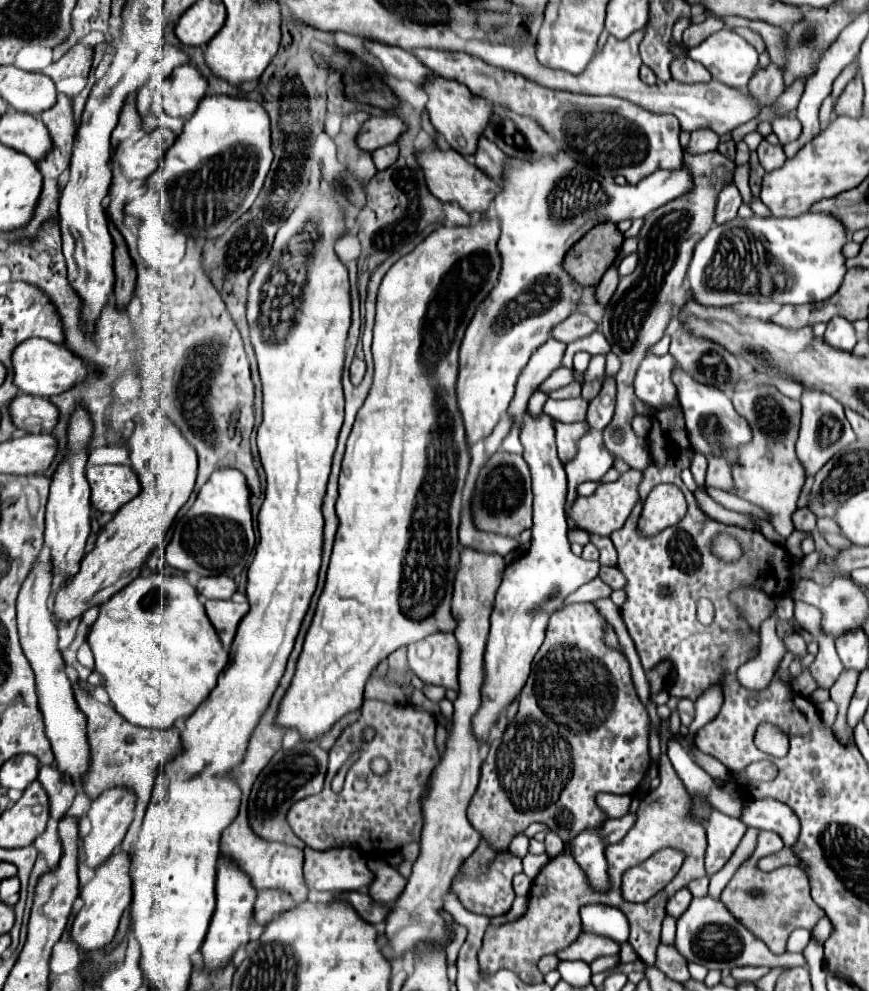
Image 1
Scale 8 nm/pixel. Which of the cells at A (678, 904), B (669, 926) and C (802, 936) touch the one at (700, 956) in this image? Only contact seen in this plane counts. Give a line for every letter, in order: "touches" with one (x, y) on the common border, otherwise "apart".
A: touches (686, 909)
B: touches (675, 932)
C: touches (793, 952)

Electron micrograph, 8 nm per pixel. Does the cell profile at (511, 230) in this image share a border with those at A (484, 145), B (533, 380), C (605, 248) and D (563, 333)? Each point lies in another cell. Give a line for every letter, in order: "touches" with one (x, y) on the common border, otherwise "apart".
A: touches (502, 168)
B: touches (529, 360)
C: touches (573, 245)
D: touches (559, 322)

